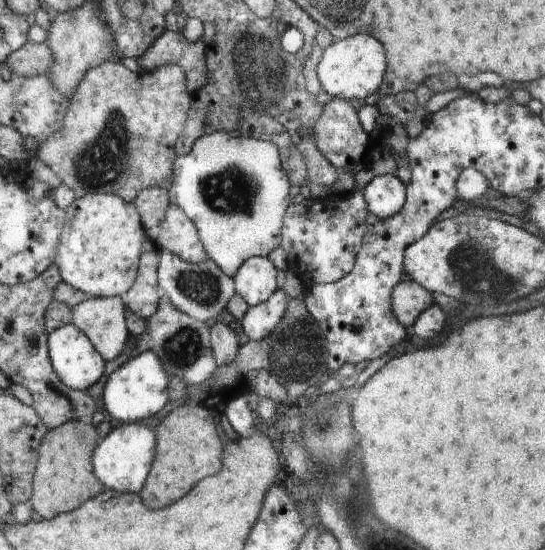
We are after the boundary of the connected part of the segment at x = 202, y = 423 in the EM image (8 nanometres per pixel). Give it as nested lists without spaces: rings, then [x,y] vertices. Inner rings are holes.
[[[185,404],[175,407],[155,429],[156,436],[159,437],[156,457],[139,495],[142,502],[147,503],[147,507],[163,509],[191,491],[199,479],[219,473],[222,470],[224,451],[221,449],[221,439],[217,435],[213,419],[199,417],[193,407]]]

